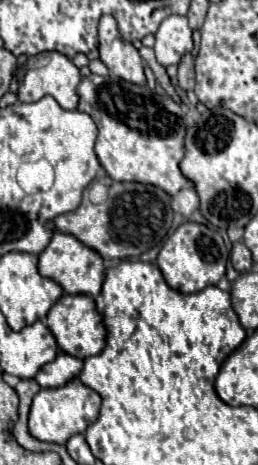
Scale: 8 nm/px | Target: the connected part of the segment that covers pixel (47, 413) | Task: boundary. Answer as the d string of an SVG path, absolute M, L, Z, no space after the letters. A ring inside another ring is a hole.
M78 377L70 379L66 385L56 389L40 389L30 407L30 433L40 441L64 445L72 435L84 433L86 427L98 419L100 401L100 395L94 389L86 387Z

